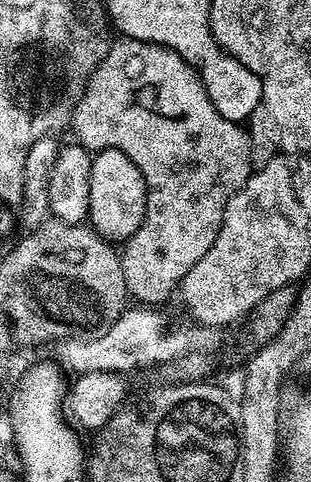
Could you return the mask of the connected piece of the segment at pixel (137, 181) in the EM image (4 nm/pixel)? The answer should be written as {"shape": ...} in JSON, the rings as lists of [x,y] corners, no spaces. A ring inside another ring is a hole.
{"shape":[[[106,148],[104,152],[94,153],[89,174],[89,210],[87,220],[102,240],[125,242],[141,226],[145,218],[147,187],[141,170],[129,162],[121,150]]]}

